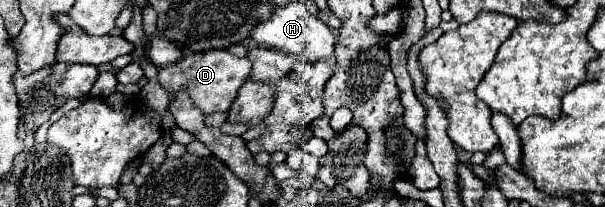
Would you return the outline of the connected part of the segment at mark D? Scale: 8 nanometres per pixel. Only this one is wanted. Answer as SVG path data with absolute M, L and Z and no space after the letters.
M213 50L213 52L189 54L169 66L163 66L159 70L159 82L163 88L169 90L169 94L175 94L179 88L187 88L195 106L207 116L213 112L229 110L231 102L237 96L237 90L249 78L249 72L251 72L251 62L247 58L233 56L227 50Z

